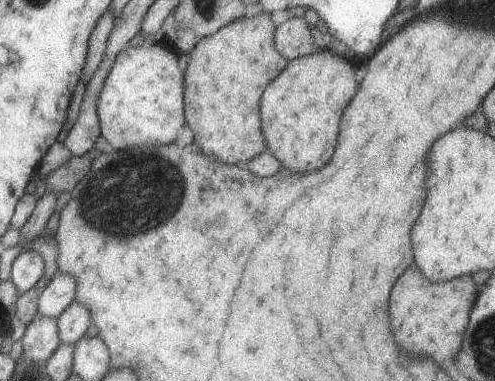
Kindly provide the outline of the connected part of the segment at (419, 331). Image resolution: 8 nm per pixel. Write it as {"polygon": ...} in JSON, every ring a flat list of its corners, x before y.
{"polygon":[[412,264,396,280,390,294,392,334,398,346,410,354,430,356,438,364,454,358,464,340,464,330,478,292,479,286,472,276,462,276,448,282,428,282,428,278]]}

